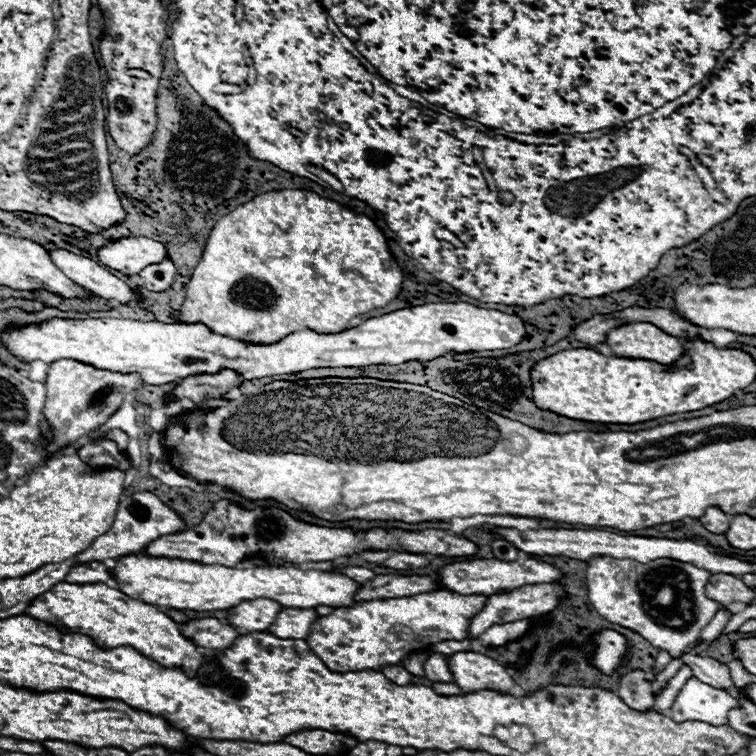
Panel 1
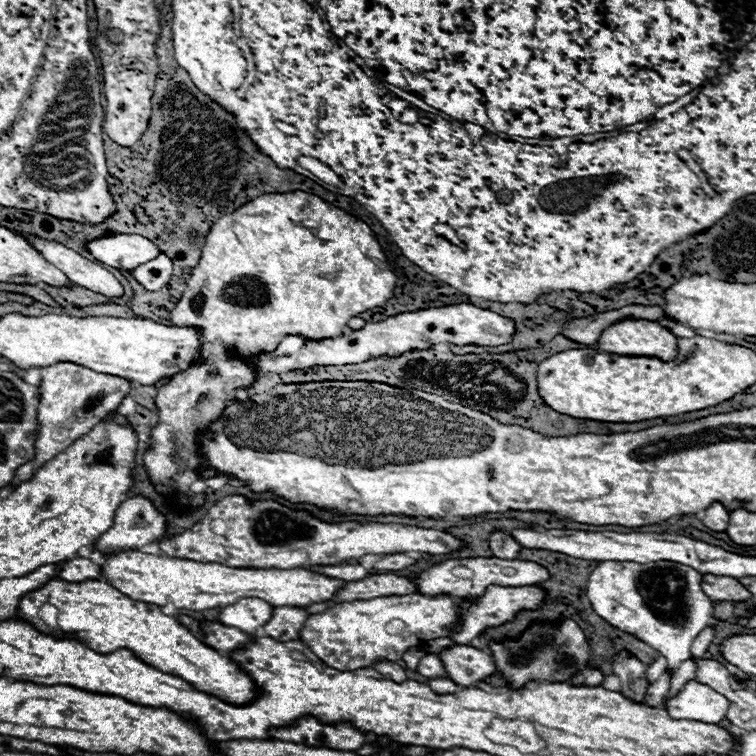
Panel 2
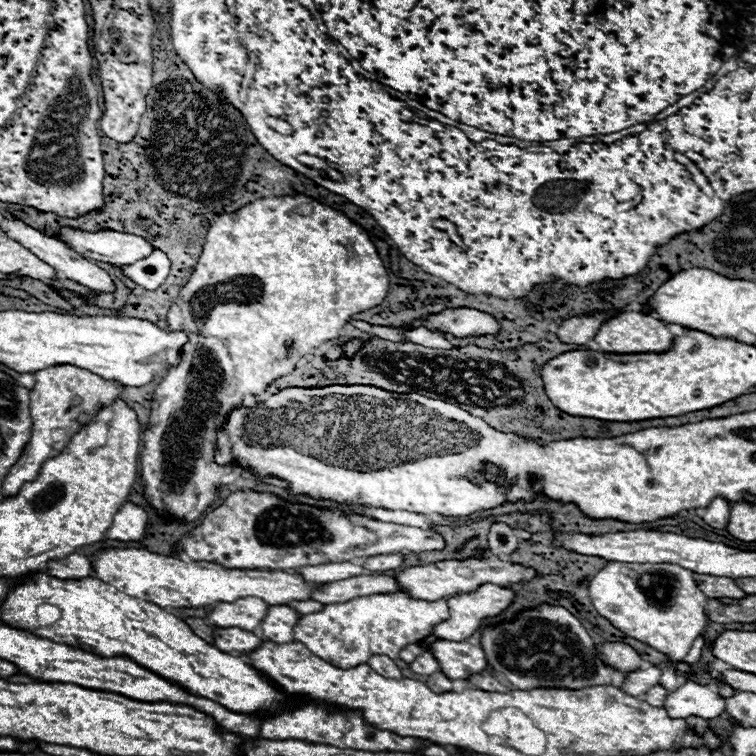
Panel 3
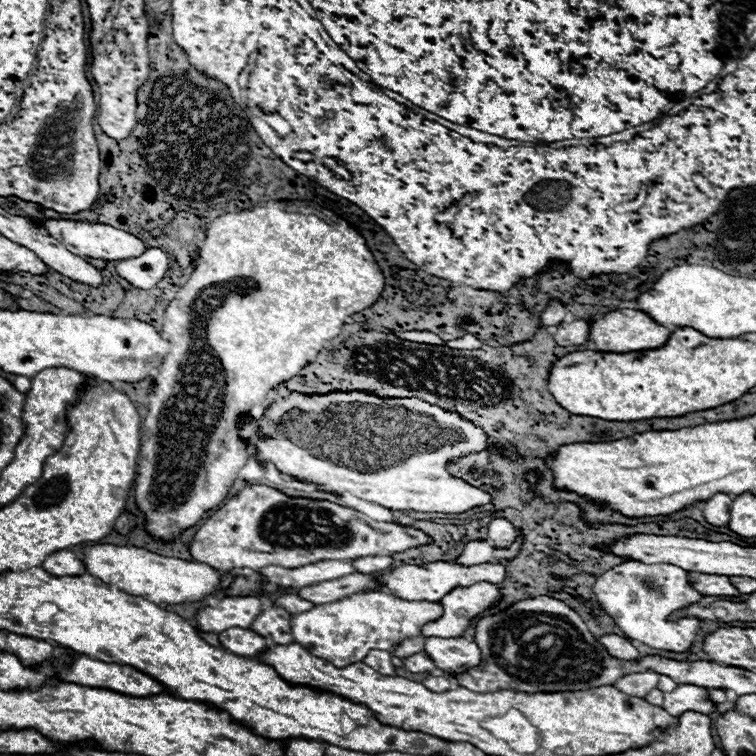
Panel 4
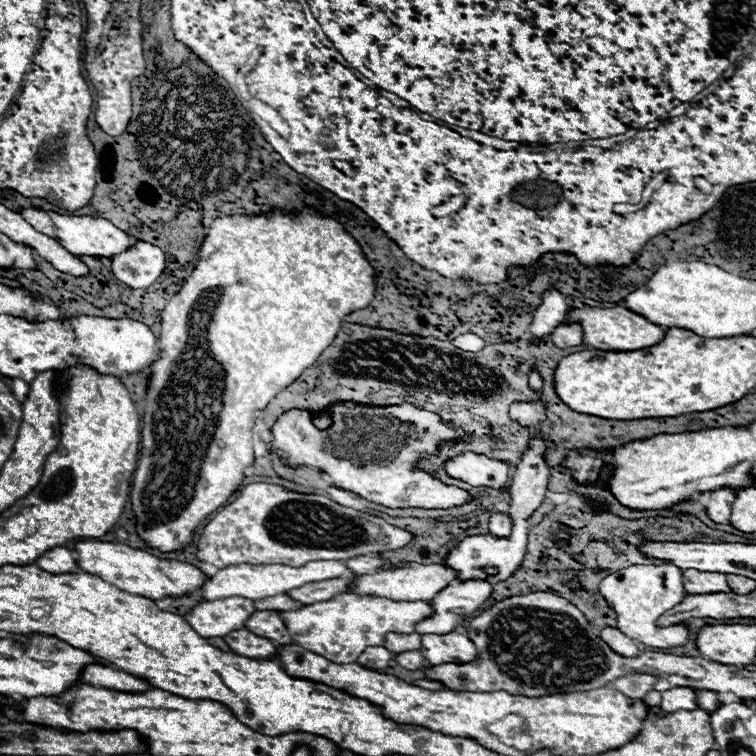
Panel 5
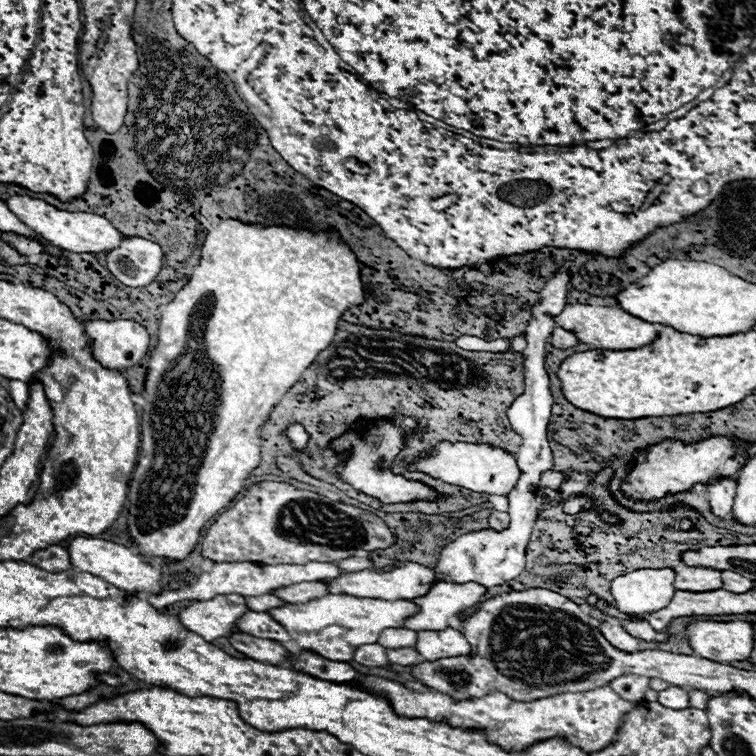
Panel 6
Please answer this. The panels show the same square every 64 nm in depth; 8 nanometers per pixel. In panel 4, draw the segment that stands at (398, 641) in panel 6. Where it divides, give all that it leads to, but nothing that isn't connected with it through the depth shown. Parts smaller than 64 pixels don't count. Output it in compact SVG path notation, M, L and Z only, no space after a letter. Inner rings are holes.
M416 636L416 638L406 638L402 640L396 648L394 648L394 656L398 658L404 658L404 656L410 656L410 654L416 654L424 648L424 636Z

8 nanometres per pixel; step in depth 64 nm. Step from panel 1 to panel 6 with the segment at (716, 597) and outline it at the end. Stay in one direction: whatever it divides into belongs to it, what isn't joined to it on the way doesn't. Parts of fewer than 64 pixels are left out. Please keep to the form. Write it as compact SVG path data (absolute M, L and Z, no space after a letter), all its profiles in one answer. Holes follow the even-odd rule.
M686 566L686 568L678 568L676 570L674 586L678 590L704 592L704 590L718 590L718 588L722 588L722 580L720 580L720 572L718 570Z

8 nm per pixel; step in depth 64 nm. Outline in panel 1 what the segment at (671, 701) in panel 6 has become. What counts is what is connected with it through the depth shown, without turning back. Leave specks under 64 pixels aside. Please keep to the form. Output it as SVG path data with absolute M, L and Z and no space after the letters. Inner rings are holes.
M690 678L676 696L669 716L676 722L698 720L712 726L728 724L728 712L738 702L722 690L716 690L698 678Z

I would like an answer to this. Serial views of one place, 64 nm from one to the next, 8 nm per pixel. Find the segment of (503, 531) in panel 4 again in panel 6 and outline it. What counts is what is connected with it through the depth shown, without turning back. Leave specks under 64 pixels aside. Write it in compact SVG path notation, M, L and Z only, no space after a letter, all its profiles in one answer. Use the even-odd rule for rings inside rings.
M492 510L490 512L490 528L494 530L504 530L504 526L508 526L510 522L510 516L506 512L498 512L498 510Z

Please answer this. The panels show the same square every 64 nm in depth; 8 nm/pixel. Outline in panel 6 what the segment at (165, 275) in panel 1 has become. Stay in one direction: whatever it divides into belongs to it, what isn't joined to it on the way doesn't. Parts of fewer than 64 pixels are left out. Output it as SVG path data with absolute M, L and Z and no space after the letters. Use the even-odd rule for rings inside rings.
M124 236L118 248L106 252L106 264L110 274L124 286L140 288L158 276L162 268L162 250L146 238Z

